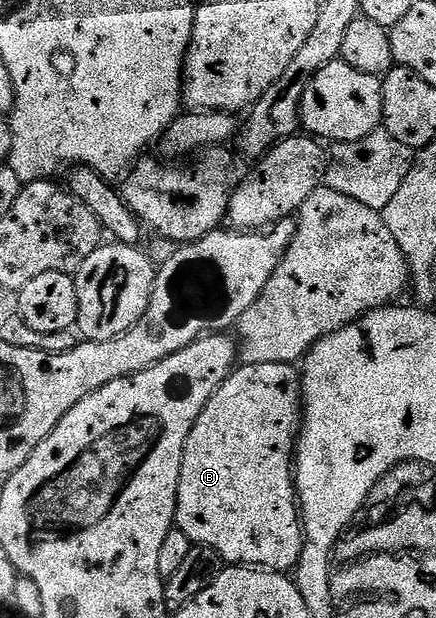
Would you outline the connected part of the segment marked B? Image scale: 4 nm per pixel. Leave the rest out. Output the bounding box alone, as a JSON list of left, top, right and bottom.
[175,363,305,573]

